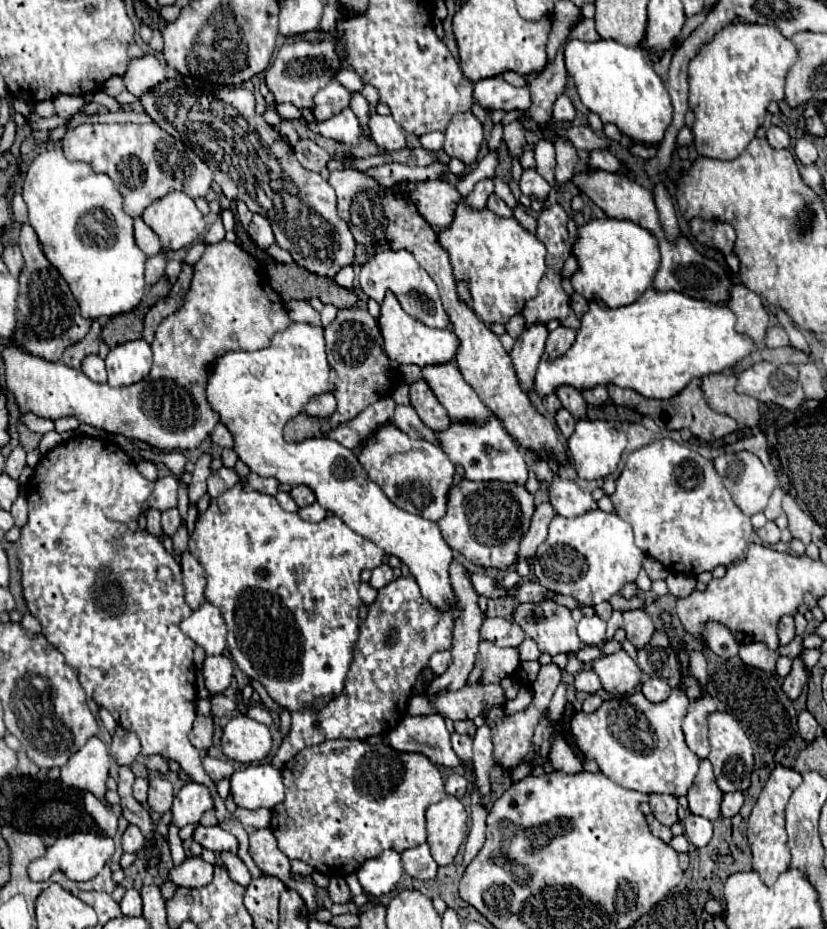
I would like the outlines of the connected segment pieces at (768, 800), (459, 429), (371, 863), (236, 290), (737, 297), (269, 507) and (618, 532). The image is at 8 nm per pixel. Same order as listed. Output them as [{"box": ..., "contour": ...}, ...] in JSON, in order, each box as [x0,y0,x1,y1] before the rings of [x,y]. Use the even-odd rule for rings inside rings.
[{"box":[747,769,801,885],"contour":[[[773,769],[767,785],[763,787],[757,805],[751,811],[749,827],[747,827],[747,839],[749,847],[753,851],[753,869],[761,875],[765,885],[773,885],[781,873],[789,869],[791,853],[787,847],[787,833],[785,833],[785,807],[791,797],[791,793],[799,787],[801,775],[795,769]]]},{"box":[437,417,527,485],"contour":[[[489,417],[487,423],[451,423],[449,429],[437,433],[441,449],[451,457],[455,465],[465,469],[465,479],[471,481],[503,481],[525,485],[527,481],[527,465],[521,457],[519,445],[507,435],[505,427],[497,417]]]},{"box":[357,849,403,897],"contour":[[[395,849],[383,851],[379,857],[365,861],[357,869],[357,877],[363,891],[373,897],[391,893],[399,883],[401,875],[403,875],[403,863],[401,855]]]},{"box":[3,239,291,451],"contour":[[[223,239],[207,245],[195,263],[191,293],[187,293],[183,309],[159,323],[155,341],[151,343],[153,363],[159,364],[159,379],[147,377],[147,389],[145,381],[129,387],[93,383],[79,369],[67,367],[61,361],[53,363],[33,357],[15,347],[3,351],[7,389],[15,393],[23,413],[33,411],[45,419],[73,415],[81,423],[127,439],[141,439],[159,451],[187,451],[199,447],[219,423],[217,413],[205,399],[205,367],[219,353],[231,349],[263,349],[273,333],[287,329],[287,325],[291,321],[285,303],[271,289],[263,267],[239,245]]]},{"box":[729,283,769,343],"contour":[[[735,283],[729,293],[731,293],[729,297],[731,311],[737,315],[737,321],[739,321],[737,329],[747,329],[747,335],[755,343],[761,343],[765,339],[767,323],[769,323],[769,315],[761,303],[761,297],[749,291],[741,283]]]},{"box":[189,483,385,711],"contour":[[[235,483],[215,501],[211,501],[209,509],[197,519],[193,537],[189,539],[189,551],[193,553],[193,557],[201,563],[201,567],[207,573],[207,589],[205,589],[207,601],[219,607],[219,611],[227,623],[227,629],[229,629],[227,649],[229,649],[231,657],[235,659],[235,663],[241,671],[245,671],[251,679],[257,679],[267,689],[269,697],[275,703],[279,703],[281,707],[285,707],[289,711],[323,709],[331,699],[335,699],[343,693],[345,679],[347,679],[347,673],[349,673],[349,667],[353,661],[353,647],[359,637],[359,605],[361,605],[361,597],[357,593],[357,589],[361,585],[359,573],[363,569],[375,569],[383,563],[385,551],[381,547],[377,547],[373,541],[369,541],[369,539],[361,537],[359,533],[355,533],[353,529],[349,529],[337,515],[327,515],[319,523],[309,523],[309,521],[303,521],[297,513],[289,513],[289,511],[281,509],[273,495],[247,491],[243,483]]]},{"box":[533,509,645,607],"contour":[[[593,509],[579,517],[555,515],[551,519],[549,535],[533,557],[533,573],[545,589],[569,595],[581,607],[587,607],[607,601],[623,583],[635,581],[643,559],[645,553],[633,543],[631,525],[617,513]]]}]

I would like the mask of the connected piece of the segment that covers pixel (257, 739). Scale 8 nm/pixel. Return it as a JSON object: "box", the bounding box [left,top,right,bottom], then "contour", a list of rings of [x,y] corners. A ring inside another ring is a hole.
{"box":[223,717,273,763],"contour":[[[233,717],[223,729],[223,753],[241,763],[259,763],[273,747],[269,727],[245,717]]]}

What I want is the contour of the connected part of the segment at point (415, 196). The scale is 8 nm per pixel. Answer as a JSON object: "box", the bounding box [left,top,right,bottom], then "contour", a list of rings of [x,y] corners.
{"box":[407,179,461,231],"contour":[[[441,179],[419,183],[415,189],[407,189],[407,195],[417,205],[427,223],[441,231],[451,225],[455,207],[461,199],[455,185]]]}

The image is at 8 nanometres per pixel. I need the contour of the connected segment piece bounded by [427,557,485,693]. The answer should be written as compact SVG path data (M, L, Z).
M453 557L451 565L449 565L449 579L451 579L451 587L453 587L453 593L455 593L455 611L453 611L453 617L455 617L455 627L453 627L453 647L451 647L451 655L453 655L453 663L449 665L447 673L439 675L427 693L435 693L435 689L461 689L465 687L467 683L467 677L473 669L473 663L475 663L475 657L477 657L477 647L479 647L479 629L481 629L481 623L485 619L483 611L479 609L477 605L477 593L473 589L473 583L469 579L469 571L465 569L465 565Z

